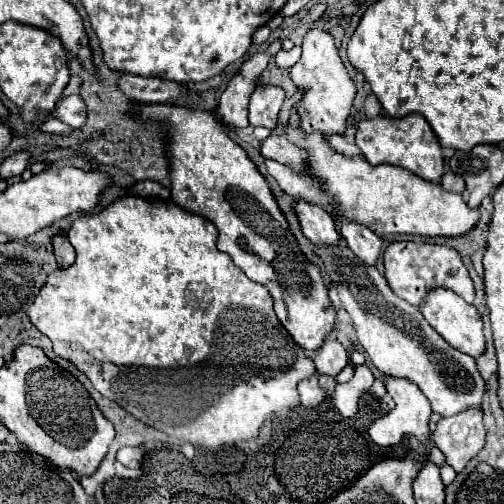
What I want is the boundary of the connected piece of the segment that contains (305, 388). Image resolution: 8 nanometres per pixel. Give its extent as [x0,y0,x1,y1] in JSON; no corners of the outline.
[297,377,323,407]

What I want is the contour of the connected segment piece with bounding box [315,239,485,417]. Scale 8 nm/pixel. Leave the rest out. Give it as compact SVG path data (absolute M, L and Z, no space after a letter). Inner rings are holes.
M339 241L339 245L317 245L315 255L323 261L329 281L337 283L339 299L351 315L357 341L367 353L371 365L385 375L399 375L413 379L413 383L429 399L435 413L441 417L457 415L467 407L483 409L485 381L477 371L475 359L453 349L429 323L415 305L403 303L383 279L377 267L361 261L353 251Z

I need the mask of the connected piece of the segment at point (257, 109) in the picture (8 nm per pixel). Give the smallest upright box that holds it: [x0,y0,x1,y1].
[249,87,285,127]

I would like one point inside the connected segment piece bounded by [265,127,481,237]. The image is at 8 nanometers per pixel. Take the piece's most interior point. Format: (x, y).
(388, 200)

